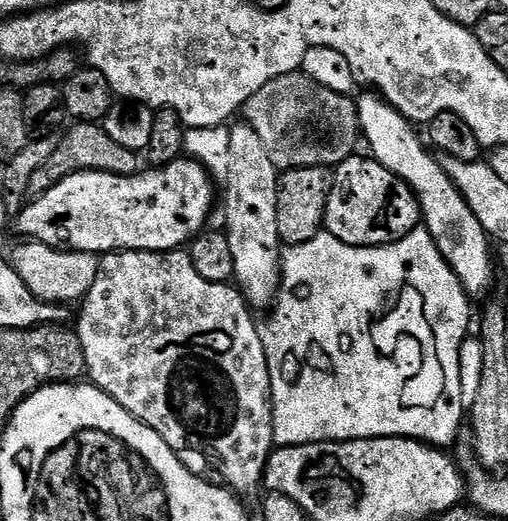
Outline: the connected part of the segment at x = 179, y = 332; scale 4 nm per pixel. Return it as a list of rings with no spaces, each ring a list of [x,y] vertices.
[[[186,250],[173,251],[113,251],[104,254],[99,261],[97,277],[91,288],[81,300],[83,308],[79,311],[79,327],[77,334],[81,341],[81,349],[87,362],[86,374],[90,382],[100,387],[105,394],[113,397],[117,405],[121,405],[133,417],[140,419],[149,429],[153,429],[176,453],[196,451],[199,455],[211,459],[211,463],[223,474],[222,482],[232,492],[251,491],[263,479],[267,471],[267,458],[272,458],[277,444],[273,437],[273,409],[271,408],[271,378],[269,365],[265,357],[265,345],[260,324],[255,324],[252,308],[249,306],[242,290],[231,283],[214,283],[205,281],[197,269],[193,269],[193,261]]]

